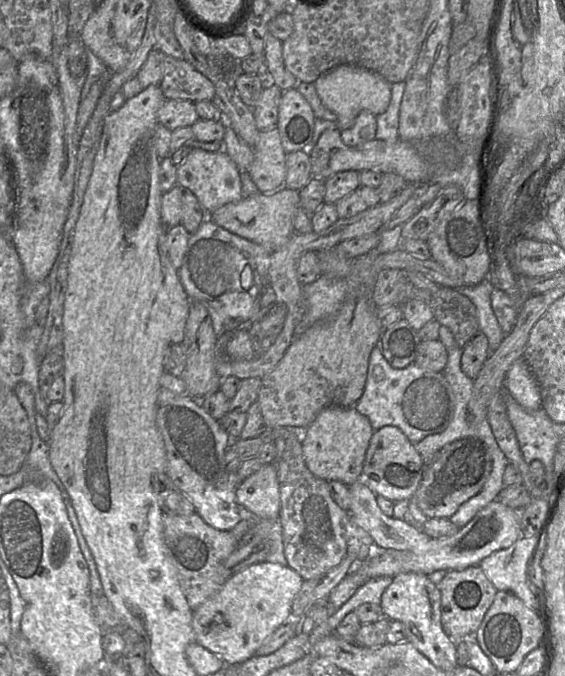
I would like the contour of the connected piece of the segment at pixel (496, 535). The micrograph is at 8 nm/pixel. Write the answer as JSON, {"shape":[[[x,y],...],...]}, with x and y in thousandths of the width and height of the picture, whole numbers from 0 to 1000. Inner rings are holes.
{"shape":[[[881,741],[853,751],[819,781],[798,793],[761,796],[742,815],[704,815],[667,811],[641,834],[650,857],[697,855],[708,848],[738,846],[759,851],[775,843],[816,845],[848,833],[874,817],[896,812],[926,794],[919,757]]]}

